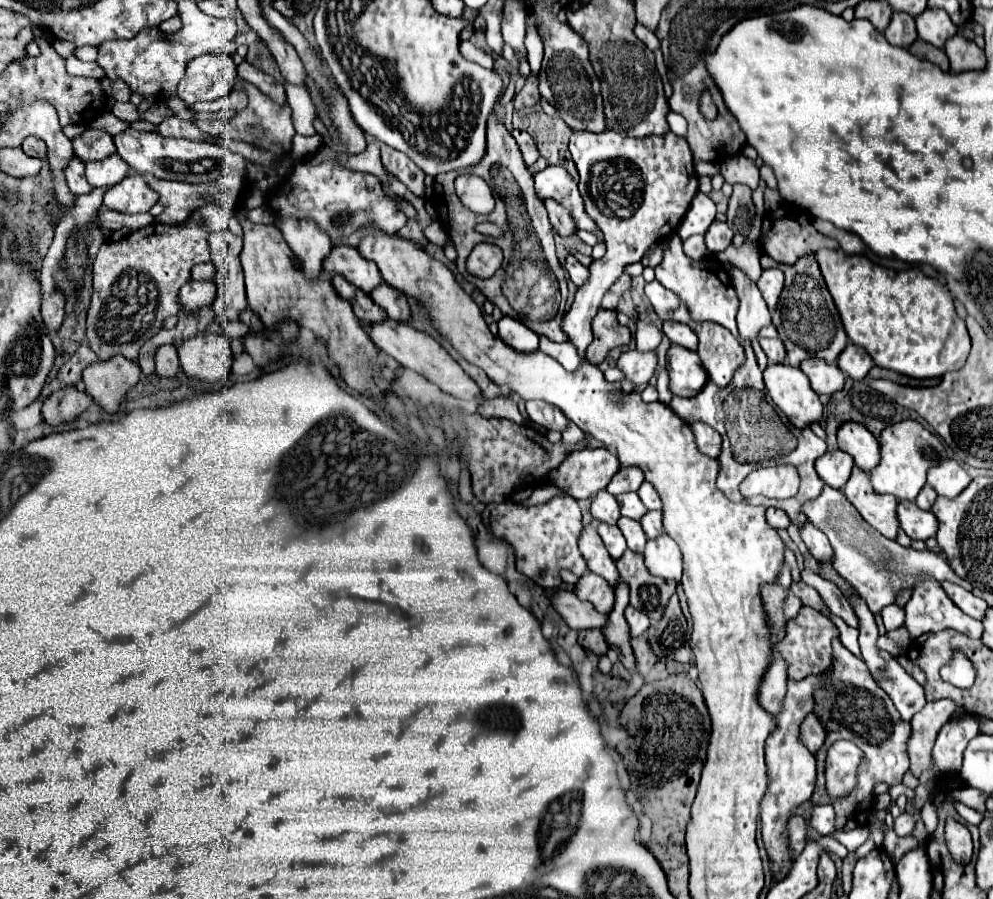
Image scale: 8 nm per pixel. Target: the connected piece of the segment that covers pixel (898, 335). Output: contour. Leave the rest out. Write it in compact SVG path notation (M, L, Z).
M820 249L816 251L816 261L840 313L846 335L854 345L864 347L878 367L892 369L914 379L934 379L964 367L971 349L970 335L964 321L956 315L950 291L938 279L924 275L919 268L894 271L872 263L864 255L846 255L842 249Z

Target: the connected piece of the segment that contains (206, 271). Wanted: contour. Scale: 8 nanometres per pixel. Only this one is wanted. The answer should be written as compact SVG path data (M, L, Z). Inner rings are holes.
M211 261L208 263L197 264L191 270L191 279L197 281L207 281L213 279L214 275L215 267Z

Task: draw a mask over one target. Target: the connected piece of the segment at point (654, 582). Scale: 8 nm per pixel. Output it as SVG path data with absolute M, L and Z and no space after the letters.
M626 549L616 561L616 567L624 583L630 587L630 605L644 611L650 621L658 621L668 605L668 599L676 591L676 583L650 575L650 571L646 571L644 557L630 549Z

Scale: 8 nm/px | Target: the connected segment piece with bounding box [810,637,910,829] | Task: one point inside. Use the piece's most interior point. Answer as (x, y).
(851, 706)

